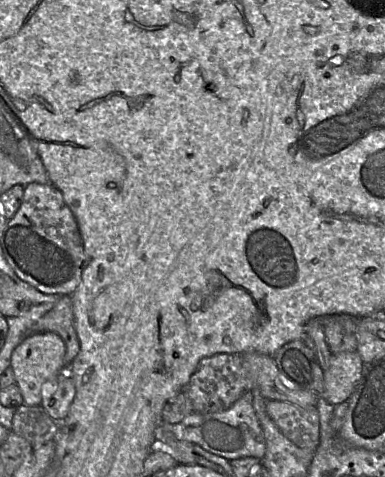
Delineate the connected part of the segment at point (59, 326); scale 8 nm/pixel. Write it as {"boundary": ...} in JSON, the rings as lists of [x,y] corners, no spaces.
{"boundary":[[[61,296],[53,308],[32,325],[29,334],[42,332],[54,332],[63,339],[66,346],[64,363],[69,366],[80,350],[71,296]]]}

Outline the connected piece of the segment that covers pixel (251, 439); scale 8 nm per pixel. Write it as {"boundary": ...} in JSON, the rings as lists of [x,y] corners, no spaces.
{"boundary":[[[248,390],[227,410],[207,414],[192,413],[169,427],[178,440],[195,443],[227,460],[241,457],[261,460],[266,453],[264,433],[253,407],[253,395]]]}

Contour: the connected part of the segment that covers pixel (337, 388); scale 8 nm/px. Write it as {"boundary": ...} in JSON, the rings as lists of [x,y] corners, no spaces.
{"boundary":[[[358,351],[331,354],[329,367],[323,371],[324,386],[320,397],[333,406],[347,401],[361,378],[363,367]]]}

